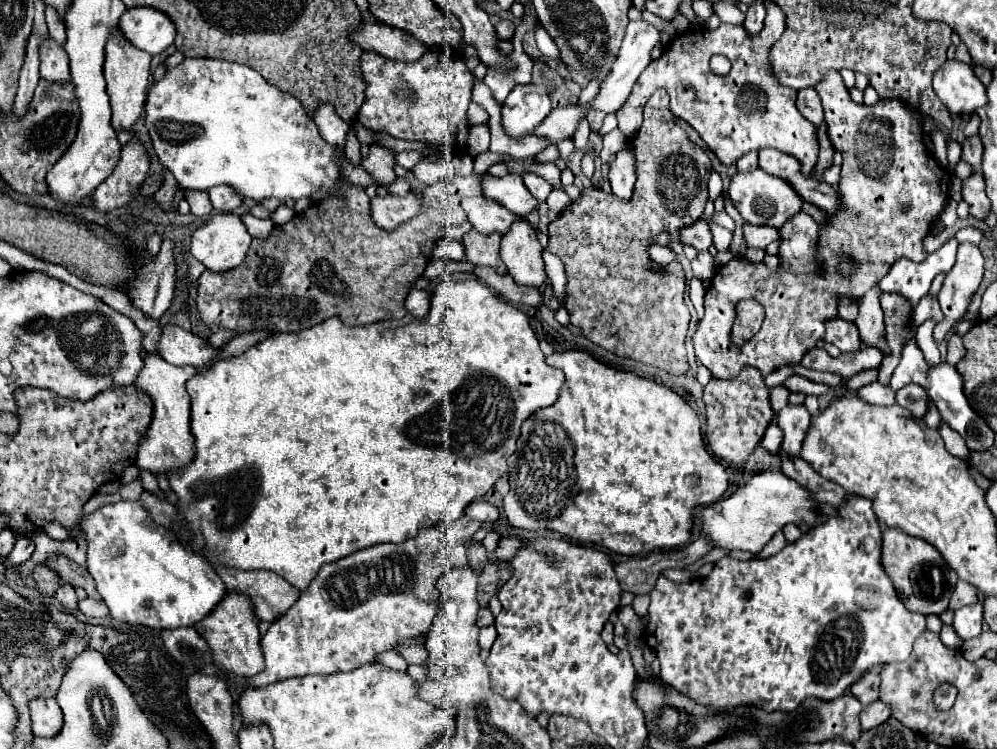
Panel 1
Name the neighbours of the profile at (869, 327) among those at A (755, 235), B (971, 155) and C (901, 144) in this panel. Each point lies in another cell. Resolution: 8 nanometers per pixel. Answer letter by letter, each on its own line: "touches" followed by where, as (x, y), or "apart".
A: apart
B: apart
C: touches (867, 291)

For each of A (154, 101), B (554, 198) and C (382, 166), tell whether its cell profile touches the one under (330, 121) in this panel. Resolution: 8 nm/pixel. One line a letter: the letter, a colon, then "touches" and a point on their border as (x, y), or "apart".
A: touches (322, 135)
B: apart
C: apart

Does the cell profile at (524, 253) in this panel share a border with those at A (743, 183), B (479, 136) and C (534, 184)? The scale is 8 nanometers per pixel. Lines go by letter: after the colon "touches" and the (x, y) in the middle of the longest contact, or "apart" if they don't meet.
A: apart
B: apart
C: apart

